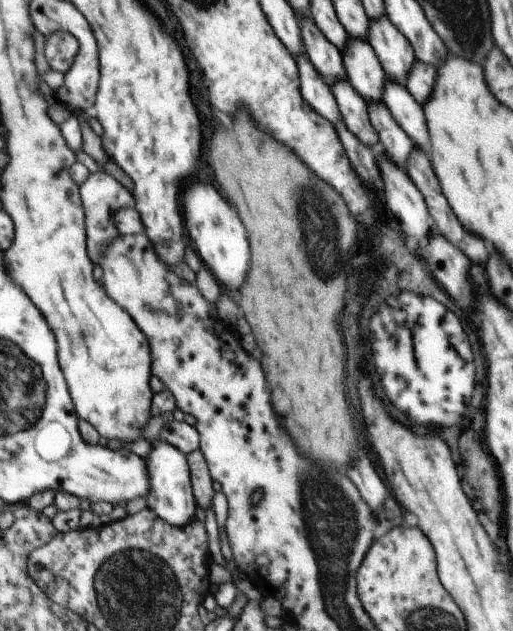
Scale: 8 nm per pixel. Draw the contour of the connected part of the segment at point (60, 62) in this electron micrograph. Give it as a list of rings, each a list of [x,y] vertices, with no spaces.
[[[54,31],[45,37],[44,58],[51,70],[66,73],[72,67],[79,42],[66,31]]]

